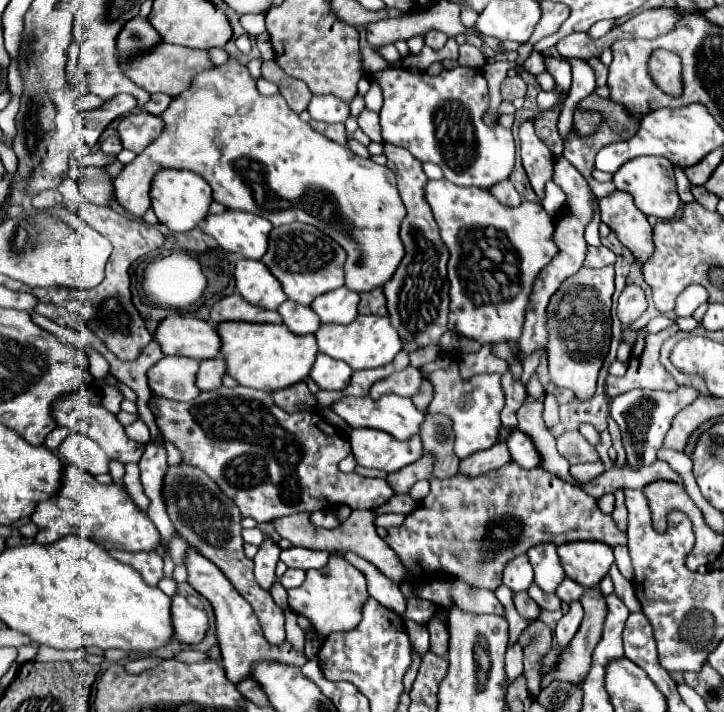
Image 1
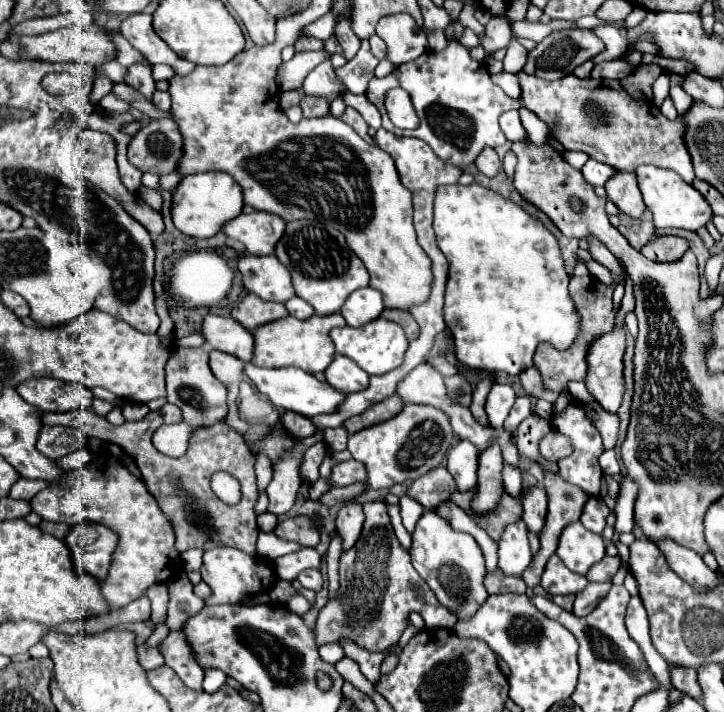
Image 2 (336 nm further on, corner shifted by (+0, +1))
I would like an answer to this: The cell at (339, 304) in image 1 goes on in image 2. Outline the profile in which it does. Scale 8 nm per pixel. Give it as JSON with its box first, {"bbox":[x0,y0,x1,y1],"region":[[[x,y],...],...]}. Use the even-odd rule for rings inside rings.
{"bbox":[340,287,384,327],"region":[[[364,287],[364,289],[354,291],[346,299],[340,313],[346,319],[346,325],[360,327],[360,325],[366,325],[372,319],[376,319],[382,309],[384,309],[384,305],[382,305],[380,291],[376,291],[372,287]]]}

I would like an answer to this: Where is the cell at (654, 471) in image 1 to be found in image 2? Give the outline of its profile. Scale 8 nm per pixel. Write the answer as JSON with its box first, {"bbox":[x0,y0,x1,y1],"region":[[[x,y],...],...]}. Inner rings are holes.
{"bbox":[522,471,590,587],"region":[[[552,471],[544,473],[544,487],[546,487],[546,493],[548,493],[548,515],[546,515],[544,531],[540,533],[540,551],[538,551],[538,555],[534,557],[534,561],[532,561],[532,565],[528,567],[528,571],[522,575],[522,579],[526,581],[528,587],[534,587],[534,585],[540,583],[540,575],[542,575],[542,571],[544,571],[544,565],[546,565],[546,561],[550,559],[550,555],[552,555],[552,553],[556,551],[556,547],[558,547],[560,533],[564,531],[564,527],[568,527],[570,523],[576,523],[576,521],[580,519],[582,509],[584,509],[586,501],[590,499],[590,495],[584,493],[584,491],[580,491],[580,487],[576,487],[576,485],[572,485],[572,483],[568,483],[568,481],[564,481],[564,479],[560,477],[560,473],[552,473]]]}

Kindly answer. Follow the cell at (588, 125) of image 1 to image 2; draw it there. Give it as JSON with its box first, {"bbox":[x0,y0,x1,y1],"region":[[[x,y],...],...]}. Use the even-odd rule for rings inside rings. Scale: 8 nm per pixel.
{"bbox":[518,73,694,183],"region":[[[518,73],[522,85],[522,105],[536,113],[542,121],[552,123],[560,119],[556,129],[556,139],[566,151],[584,151],[590,159],[612,165],[618,171],[634,171],[638,165],[654,165],[662,169],[676,171],[686,183],[694,181],[692,157],[684,141],[684,131],[688,123],[682,119],[668,121],[660,109],[652,103],[632,99],[616,79],[578,79],[576,75],[566,75],[556,81],[536,79],[528,73]],[[594,101],[604,113],[608,113],[608,123],[598,125],[596,117],[586,113],[584,103]]]}

